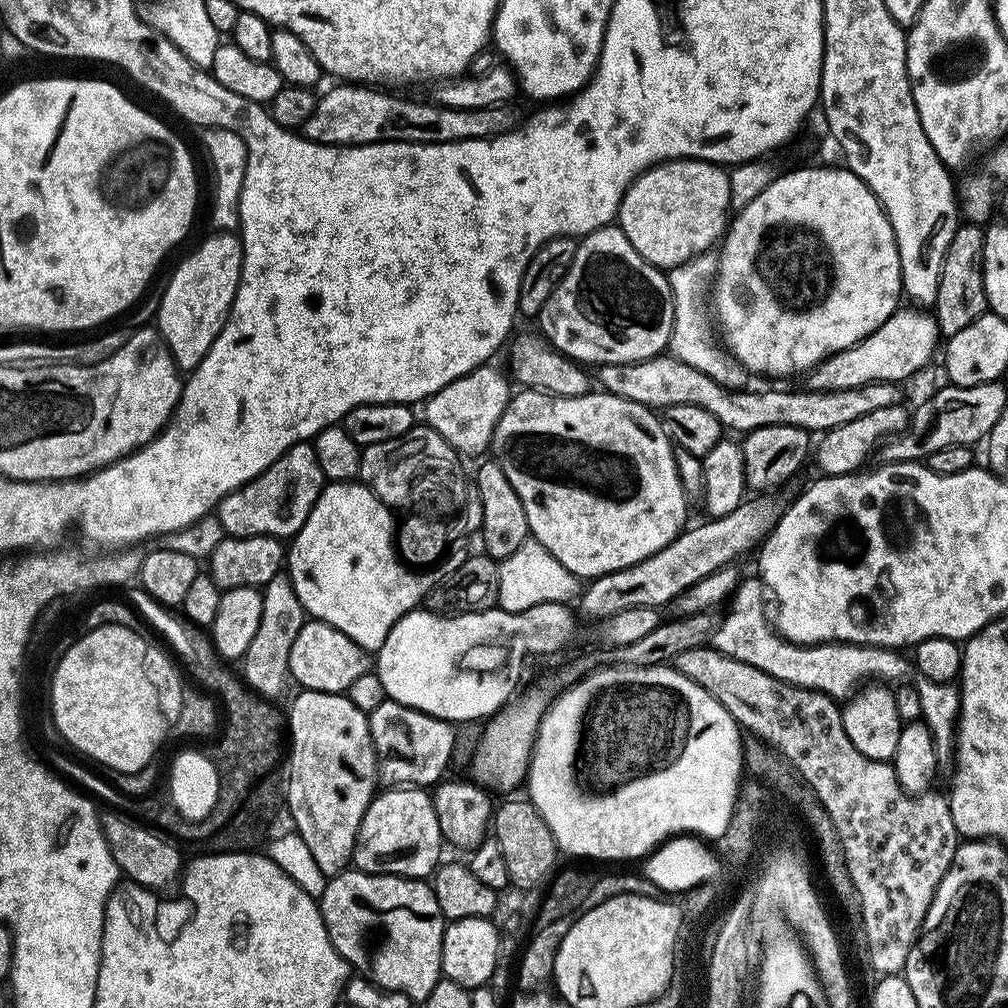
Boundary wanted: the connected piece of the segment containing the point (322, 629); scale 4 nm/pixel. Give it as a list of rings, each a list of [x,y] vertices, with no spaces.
[[[312,618],[304,623],[290,647],[288,675],[300,683],[301,689],[344,694],[354,682],[358,682],[358,678],[369,675],[373,668],[374,660],[369,649],[358,646],[358,642],[323,620]]]

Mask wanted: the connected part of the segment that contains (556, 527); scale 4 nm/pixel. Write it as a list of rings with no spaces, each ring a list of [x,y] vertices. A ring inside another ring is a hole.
[[[590,390],[585,396],[550,396],[547,392],[517,391],[509,400],[508,408],[501,414],[493,431],[490,452],[496,463],[502,466],[506,478],[510,478],[510,486],[514,486],[526,510],[526,522],[531,539],[546,546],[546,550],[550,550],[550,554],[554,554],[554,558],[558,558],[558,562],[562,562],[562,566],[566,566],[566,570],[570,570],[578,578],[595,578],[623,568],[635,568],[638,562],[662,551],[685,531],[684,519],[688,516],[690,501],[684,494],[680,474],[676,469],[674,445],[664,433],[661,417],[653,409],[638,402],[612,396],[603,390]]]

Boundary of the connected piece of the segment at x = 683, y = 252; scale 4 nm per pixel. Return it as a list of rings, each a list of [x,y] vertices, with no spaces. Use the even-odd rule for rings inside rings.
[[[677,158],[655,164],[637,176],[628,187],[620,203],[618,227],[626,234],[630,246],[646,258],[656,268],[671,270],[709,251],[712,243],[719,241],[730,223],[732,191],[728,181],[728,172],[721,165],[710,164],[707,160],[689,160]]]

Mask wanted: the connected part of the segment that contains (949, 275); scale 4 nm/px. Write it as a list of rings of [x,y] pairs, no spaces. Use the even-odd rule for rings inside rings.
[[[964,222],[956,229],[954,238],[950,238],[934,305],[941,337],[947,338],[958,334],[958,330],[966,330],[966,326],[985,315],[988,308],[988,295],[984,289],[984,234],[981,225]]]

